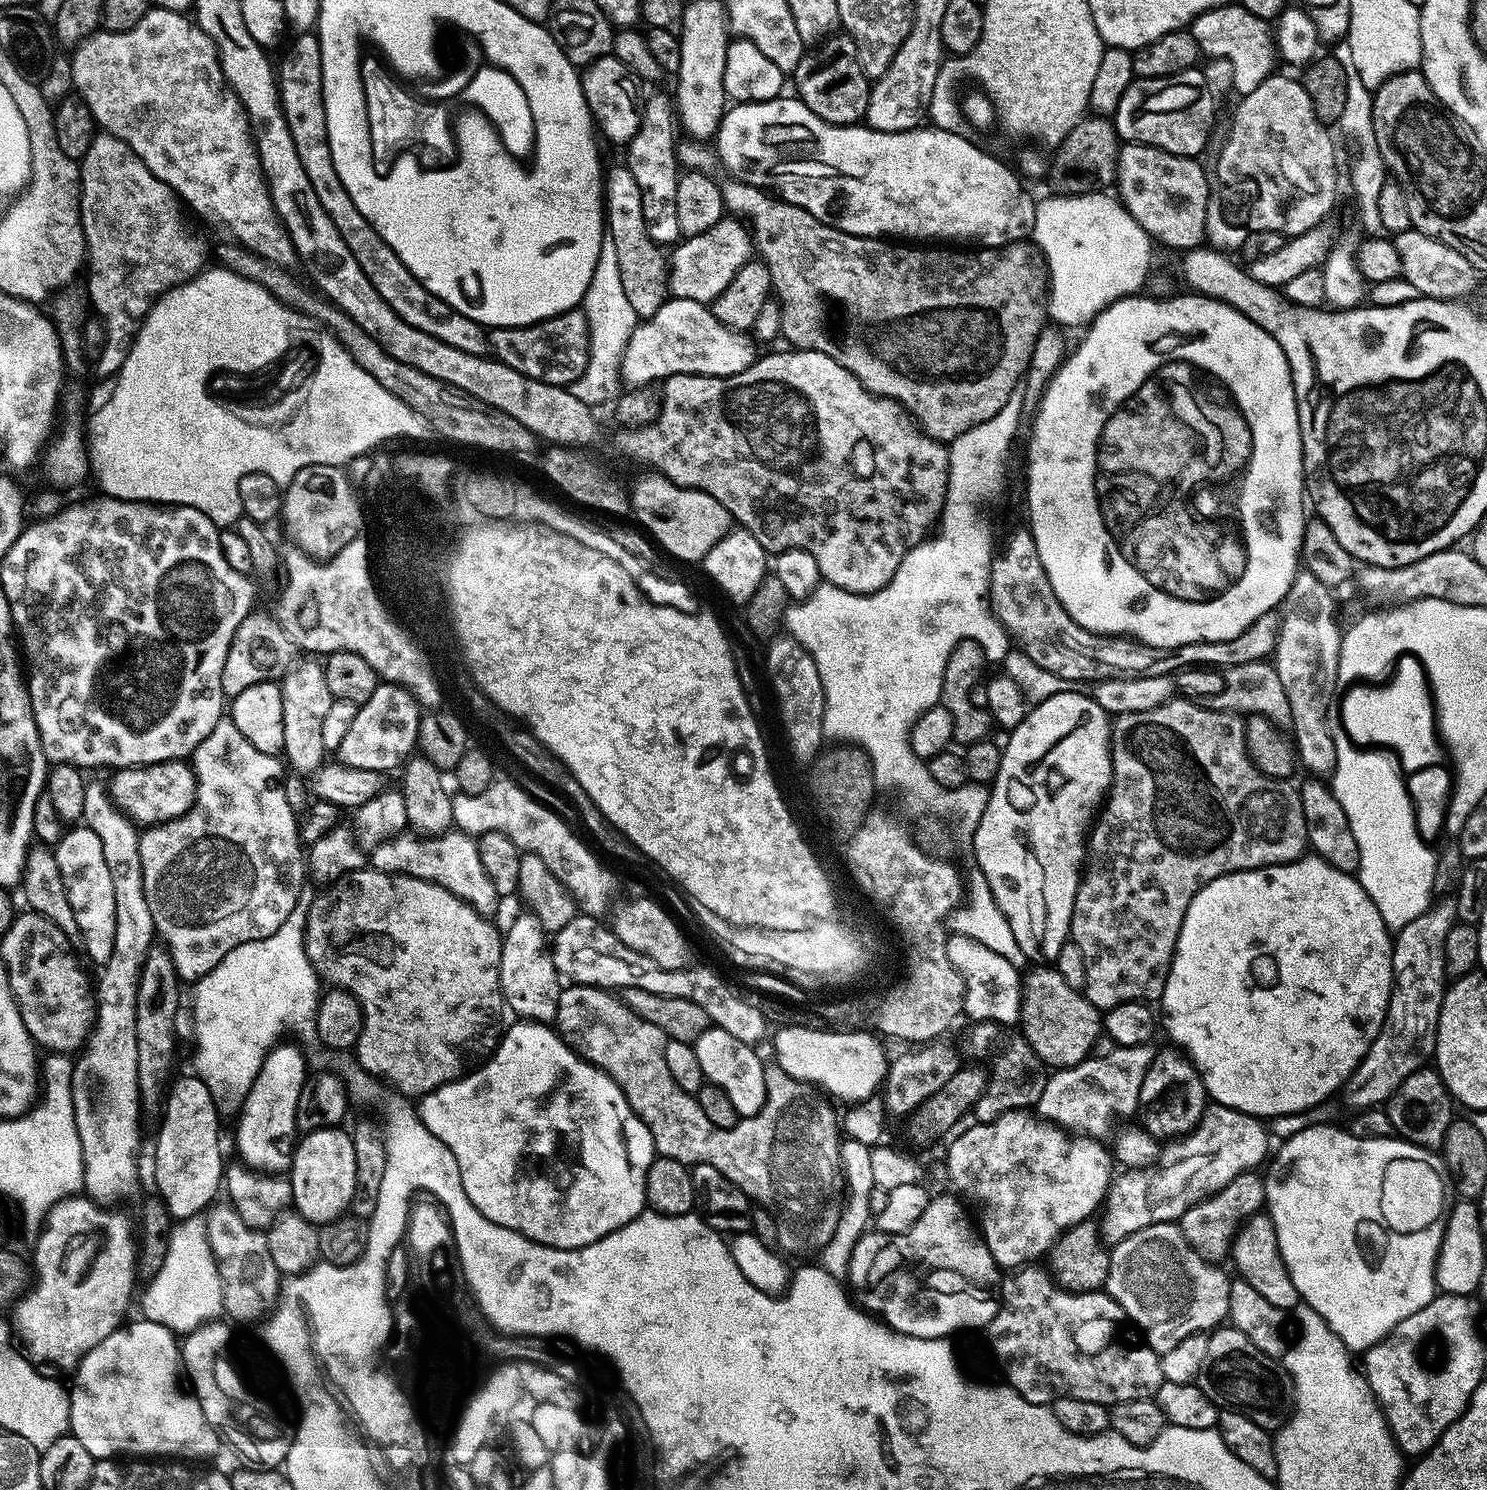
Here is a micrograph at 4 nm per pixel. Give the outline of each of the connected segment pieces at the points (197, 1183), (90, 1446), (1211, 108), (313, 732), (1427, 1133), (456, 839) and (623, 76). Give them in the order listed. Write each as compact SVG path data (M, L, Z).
M195 1074L179 1076L168 1085L159 1117L156 1161L152 1164L152 1172L156 1175L155 1191L177 1221L199 1216L213 1203L211 1200L215 1198L216 1191L219 1188L221 1191L226 1167L226 1159L220 1153L222 1117L210 1094L210 1086L206 1086L206 1082Z
M137 1318L136 1321L125 1323L123 1326L114 1330L114 1334L110 1334L110 1338L102 1338L102 1342L98 1342L98 1346L94 1346L94 1350L87 1352L81 1358L79 1364L74 1369L76 1375L76 1385L70 1388L70 1432L71 1435L78 1438L78 1442L82 1442L82 1446L86 1446L86 1450L90 1450L90 1454L95 1456L97 1460L110 1460L113 1458L172 1458L175 1452L181 1452L184 1456L193 1456L196 1460L204 1460L207 1456L212 1456L219 1450L222 1445L222 1436L217 1429L212 1427L206 1414L202 1414L202 1406L196 1401L195 1395L186 1393L180 1389L180 1376L182 1380L182 1348L178 1343L177 1333L172 1332L166 1326L162 1326L153 1320L145 1320Z
M1194 67L1182 74L1174 74L1166 78L1133 79L1126 94L1122 94L1122 102L1114 117L1116 135L1121 141L1149 144L1175 156L1199 157L1201 155L1199 152L1208 144L1208 135L1211 134L1212 123L1216 120L1216 100L1212 97L1211 90L1208 89L1207 78L1200 71L1199 67Z
M308 658L305 664L297 663L288 675L283 677L280 684L284 697L282 718L278 723L286 729L282 742L282 756L293 773L305 778L319 772L326 763L326 753L322 746L322 722L326 719L333 702L330 690L326 687L323 663L316 661L315 664L312 660L315 659Z
M1425 1066L1419 1068L1386 1102L1386 1113L1397 1137L1417 1144L1419 1148L1440 1150L1444 1147L1446 1130L1452 1125L1454 1119L1454 1101L1448 1092L1447 1086L1442 1082L1435 1067Z
M449 830L443 836L421 838L416 834L401 834L391 840L384 840L378 847L371 849L371 867L380 872L391 872L401 876L422 878L434 882L450 894L462 898L478 914L489 918L495 917L498 897L490 877L478 859L475 839L460 830Z
M614 55L598 58L593 64L583 69L584 93L586 102L592 111L592 118L604 135L616 144L627 145L638 132L644 113L645 93L640 93L642 87L638 77Z

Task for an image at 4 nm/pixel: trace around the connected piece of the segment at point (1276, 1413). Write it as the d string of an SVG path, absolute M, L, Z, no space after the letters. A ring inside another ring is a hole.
M1220 1326L1208 1337L1208 1347L1206 1349L1206 1359L1202 1361L1202 1370L1195 1378L1195 1384L1210 1398L1210 1402L1216 1404L1217 1409L1229 1412L1240 1412L1246 1418L1250 1418L1262 1430L1273 1434L1279 1432L1280 1427L1288 1421L1292 1414L1292 1380L1288 1377L1288 1372L1283 1363L1275 1356L1262 1354L1246 1334L1242 1334L1237 1328L1231 1326Z

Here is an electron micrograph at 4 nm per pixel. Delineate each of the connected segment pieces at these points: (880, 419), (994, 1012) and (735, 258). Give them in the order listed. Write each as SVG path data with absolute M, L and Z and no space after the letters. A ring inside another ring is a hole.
M787 350L761 355L753 364L738 374L729 376L699 376L698 374L674 374L662 384L660 413L653 424L641 424L639 428L620 430L616 436L616 448L624 456L645 464L645 469L663 474L667 480L683 488L697 488L699 492L718 498L732 515L733 521L743 531L754 534L769 554L786 550L806 550L814 562L818 562L821 577L827 583L854 594L866 594L882 590L894 578L904 555L923 543L939 525L948 489L948 450L941 441L922 431L911 412L889 396L876 396L867 392L850 370L846 370L834 358L821 352Z
M951 933L948 937L947 957L963 980L963 1015L969 1016L969 1021L992 1020L996 1024L1009 1026L1019 1021L1023 983L1021 973L1016 966L973 937L956 933Z
M725 218L702 234L681 239L672 250L668 278L671 295L677 300L693 300L711 305L718 294L730 286L734 274L742 270L746 261L753 259L754 236L743 219Z

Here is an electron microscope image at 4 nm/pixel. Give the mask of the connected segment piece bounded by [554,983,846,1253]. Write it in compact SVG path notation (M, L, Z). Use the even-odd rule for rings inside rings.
M569 983L561 987L554 1028L573 1052L594 1067L601 1068L624 1091L632 1112L638 1114L650 1130L653 1149L659 1155L689 1166L714 1166L714 1170L726 1174L726 1178L730 1178L730 1182L734 1182L734 1186L738 1186L738 1190L742 1190L753 1205L767 1210L777 1223L778 1242L785 1253L819 1253L834 1238L846 1205L846 1183L840 1157L842 1120L838 1114L836 1117L832 1109L833 1101L827 1095L819 1096L820 1092L811 1083L794 1079L772 1062L764 1069L764 1076L768 1079L768 1100L760 1113L743 1117L733 1128L719 1128L710 1122L710 1118L706 1118L706 1114L702 1114L702 1106L695 1095L682 1090L682 1086L674 1082L666 1066L664 1032L634 1014L634 1010L627 1008L619 995L602 988L591 988L589 984Z

